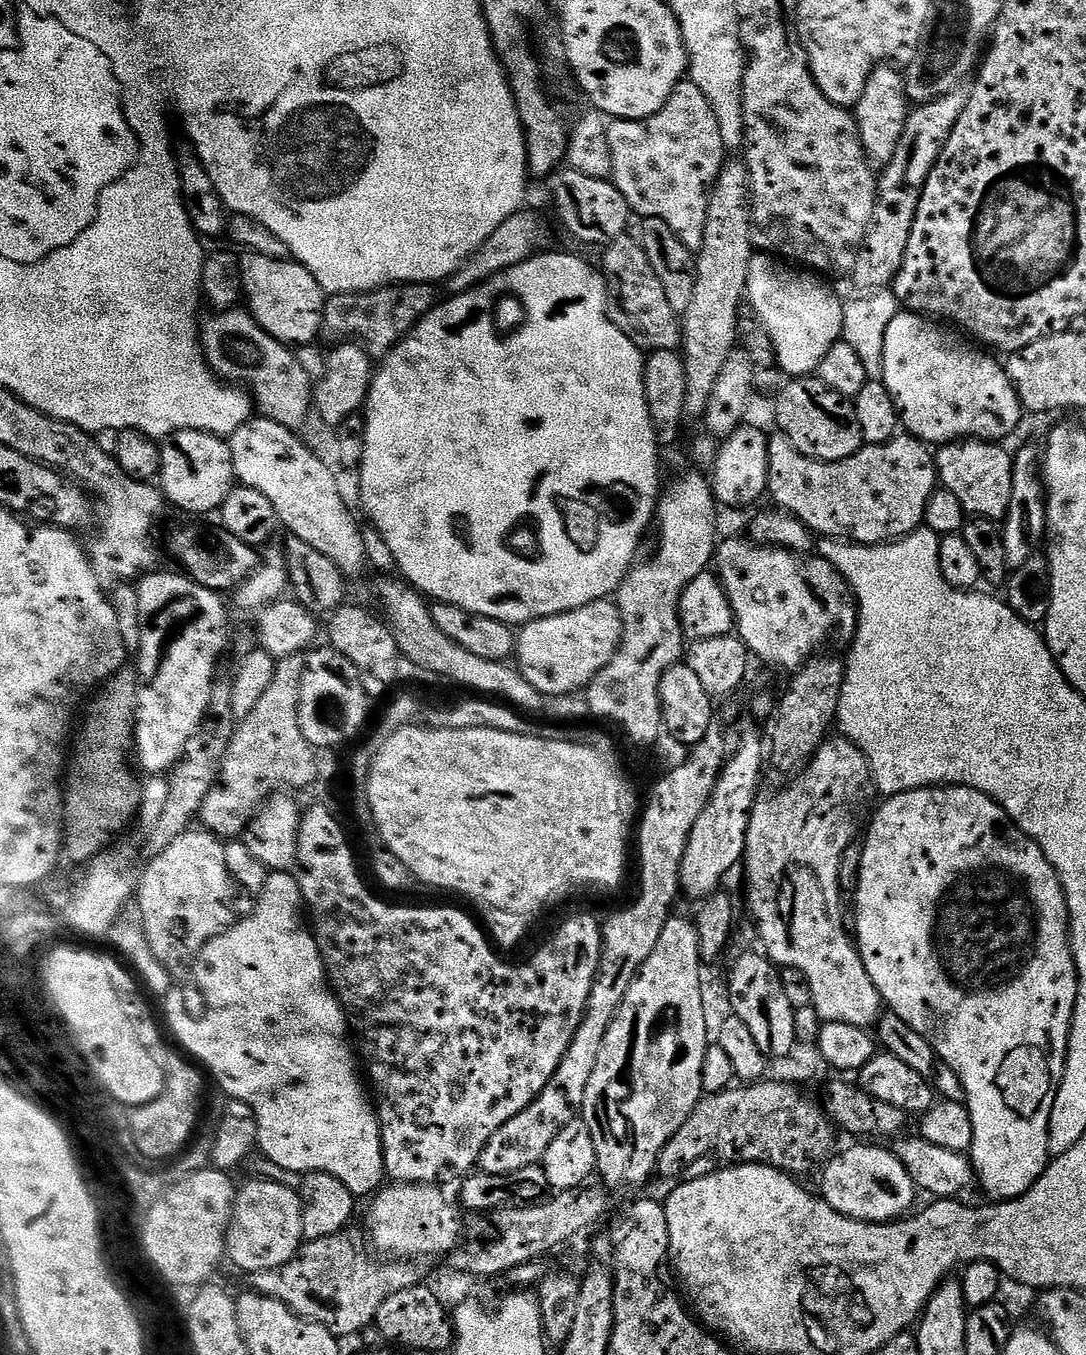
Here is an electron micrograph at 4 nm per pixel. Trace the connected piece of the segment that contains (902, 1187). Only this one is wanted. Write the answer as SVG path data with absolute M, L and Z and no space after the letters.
M887 1147L852 1148L838 1156L823 1169L822 1199L843 1216L849 1216L851 1220L866 1220L870 1224L892 1222L903 1217L907 1213L904 1211L918 1197L918 1189L906 1166L902 1166L900 1159Z

